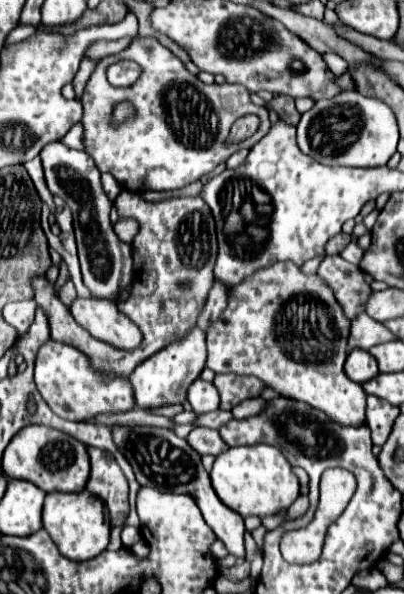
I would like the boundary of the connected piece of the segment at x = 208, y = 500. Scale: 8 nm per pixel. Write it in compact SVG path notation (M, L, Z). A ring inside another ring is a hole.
M114 427L112 433L114 433L114 443L134 467L134 475L140 485L190 495L198 503L208 527L226 545L228 553L236 555L238 559L244 557L244 531L246 531L244 521L236 511L228 509L218 499L218 495L210 485L210 475L202 467L200 455L188 445L186 439L178 437L172 429L158 429L158 427Z

